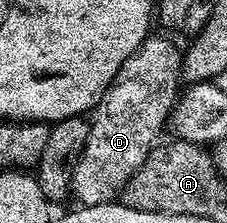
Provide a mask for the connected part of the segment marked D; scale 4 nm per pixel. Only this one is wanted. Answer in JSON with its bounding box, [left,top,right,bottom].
[71,32,184,206]

